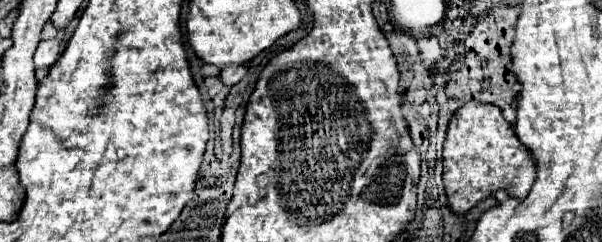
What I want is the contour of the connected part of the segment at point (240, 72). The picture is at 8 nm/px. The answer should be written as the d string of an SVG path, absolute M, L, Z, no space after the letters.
M232 64L228 68L222 68L220 78L222 78L222 82L226 86L234 86L236 82L240 82L246 76L246 72L248 72L248 66L246 64Z

